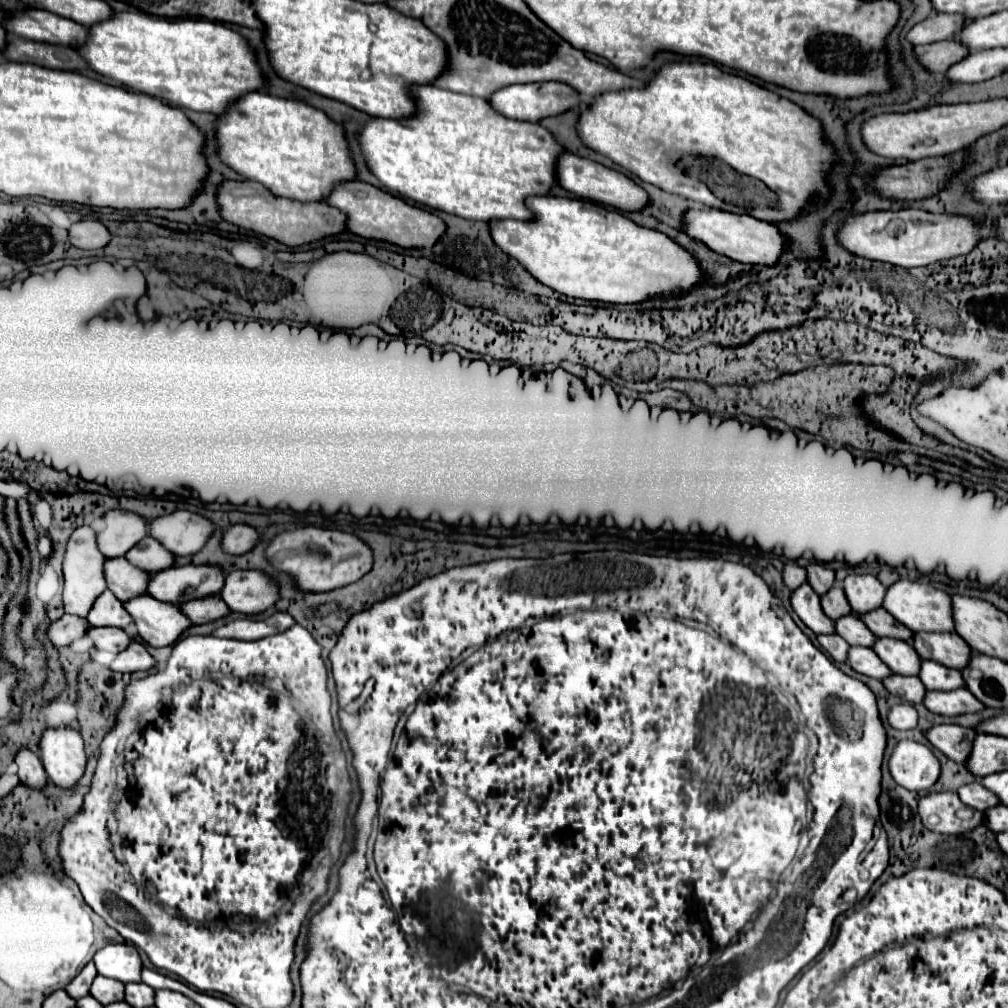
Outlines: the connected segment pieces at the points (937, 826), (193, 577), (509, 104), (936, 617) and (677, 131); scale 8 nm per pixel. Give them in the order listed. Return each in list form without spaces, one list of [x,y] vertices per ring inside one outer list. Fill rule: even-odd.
[[[931,792],[919,800],[917,810],[927,830],[941,834],[963,834],[983,822],[983,812],[975,810],[971,818],[961,820],[957,818],[957,810],[961,808],[963,804],[955,792]]]
[[[171,566],[151,574],[147,594],[161,602],[179,604],[181,600],[219,594],[223,574],[215,566]]]
[[[533,82],[505,86],[487,98],[495,112],[505,118],[539,122],[577,104],[573,90],[561,82]]]
[[[901,578],[895,584],[891,584],[883,598],[883,608],[913,632],[953,632],[951,600],[947,592],[935,588],[925,580]]]
[[[669,62],[641,88],[603,92],[581,108],[575,130],[587,148],[633,172],[643,182],[711,208],[747,212],[765,222],[791,220],[811,194],[827,194],[825,174],[831,168],[833,152],[823,140],[819,120],[787,98],[737,74],[727,74],[715,64]],[[693,154],[719,158],[733,170],[763,182],[775,194],[775,202],[743,200],[743,204],[727,204],[699,180],[697,168],[683,168]]]

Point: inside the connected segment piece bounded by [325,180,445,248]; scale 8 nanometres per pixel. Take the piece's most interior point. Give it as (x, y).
(371, 213)

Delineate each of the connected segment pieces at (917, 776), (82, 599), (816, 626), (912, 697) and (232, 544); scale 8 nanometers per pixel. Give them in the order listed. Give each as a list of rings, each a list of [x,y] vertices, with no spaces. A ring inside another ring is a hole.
[[[899,740],[889,758],[893,780],[907,790],[927,790],[939,778],[939,760],[919,742]]]
[[[81,526],[71,534],[65,554],[63,554],[63,578],[65,578],[63,610],[65,610],[65,614],[73,614],[79,618],[87,616],[95,598],[107,588],[107,584],[103,580],[103,562],[105,560],[107,558],[97,550],[95,532],[91,526]]]
[[[805,582],[797,590],[791,592],[791,606],[795,614],[815,632],[815,634],[829,634],[833,630],[833,620],[825,616],[819,604],[819,594]]]
[[[891,674],[883,678],[883,686],[893,694],[899,696],[907,702],[921,702],[925,688],[917,676],[901,676],[901,674]]]
[[[235,524],[233,528],[229,528],[223,534],[221,550],[227,554],[233,554],[233,556],[239,556],[239,554],[249,552],[255,546],[257,538],[259,538],[259,534],[255,528],[247,526],[247,524]]]

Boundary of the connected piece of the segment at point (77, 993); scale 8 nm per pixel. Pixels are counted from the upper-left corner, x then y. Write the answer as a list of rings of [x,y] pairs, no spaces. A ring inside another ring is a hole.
[[[89,962],[89,964],[75,976],[75,980],[67,984],[67,988],[65,988],[67,994],[73,996],[75,1000],[77,1000],[77,998],[83,998],[85,994],[89,994],[89,988],[91,988],[91,982],[93,982],[95,976],[97,976],[95,964]]]

